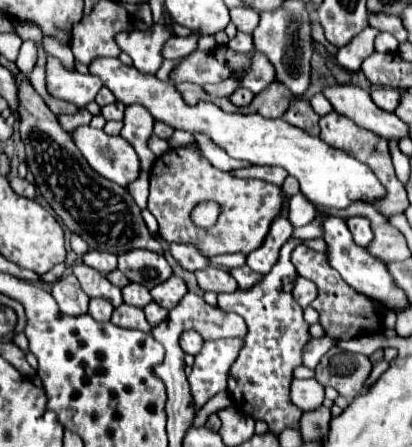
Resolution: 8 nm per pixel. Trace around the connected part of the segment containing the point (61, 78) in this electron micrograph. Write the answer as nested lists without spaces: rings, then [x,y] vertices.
[[[47,56],[47,90],[53,98],[61,98],[73,102],[75,106],[87,106],[97,92],[101,90],[103,82],[97,76],[71,72],[59,64],[53,56]]]

